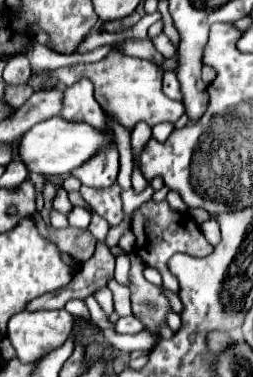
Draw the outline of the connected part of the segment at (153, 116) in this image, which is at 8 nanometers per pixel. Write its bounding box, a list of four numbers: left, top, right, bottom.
[46,51,184,129]

